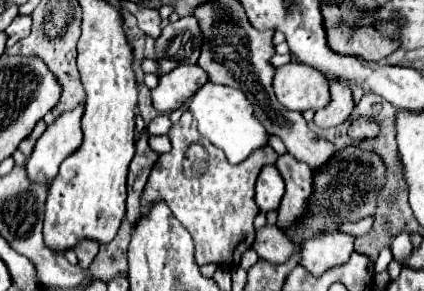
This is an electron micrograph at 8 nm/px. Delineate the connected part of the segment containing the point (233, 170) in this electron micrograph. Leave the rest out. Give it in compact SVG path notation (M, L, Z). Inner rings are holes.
M184 111L180 121L172 125L168 133L172 141L172 151L162 153L148 177L148 183L142 193L142 203L150 203L156 199L164 199L172 209L174 217L188 229L194 237L196 247L196 263L216 263L220 267L238 267L240 255L252 247L256 231L254 231L254 217L258 215L258 207L254 201L254 183L260 169L266 163L276 163L276 151L268 145L260 151L252 151L244 163L232 165L224 159L224 153L200 137L196 131L194 117L190 111ZM192 143L200 143L208 151L208 169L198 177L184 175L184 155Z

